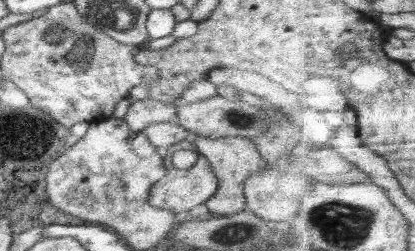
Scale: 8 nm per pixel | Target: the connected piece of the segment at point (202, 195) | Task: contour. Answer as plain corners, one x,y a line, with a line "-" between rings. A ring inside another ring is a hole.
184,140
171,147
162,150
164,157
164,167
166,168
166,178
162,183
153,186
150,189
148,203
152,207
158,209
167,209
171,213
178,214
180,212
186,214
193,208
197,208
199,204
205,204
206,201
217,191
218,182
212,173
210,164
204,156
199,155
199,159
191,169
176,169
172,165
172,156
180,150
196,150
195,144
191,140

